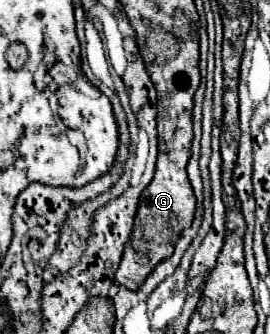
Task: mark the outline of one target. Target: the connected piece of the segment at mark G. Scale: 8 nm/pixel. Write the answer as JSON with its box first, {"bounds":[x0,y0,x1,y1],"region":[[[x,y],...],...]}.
{"bounds":[113,114,195,290],"region":[[[171,114],[171,154],[167,154],[167,118],[157,118],[157,138],[159,138],[157,170],[151,184],[141,192],[139,198],[139,208],[135,214],[135,224],[129,240],[131,250],[123,250],[121,264],[113,276],[115,284],[125,286],[129,290],[137,290],[143,284],[143,278],[147,278],[147,274],[163,258],[171,256],[171,250],[179,234],[191,224],[195,212],[195,196],[185,170],[193,140],[191,114]]]}

